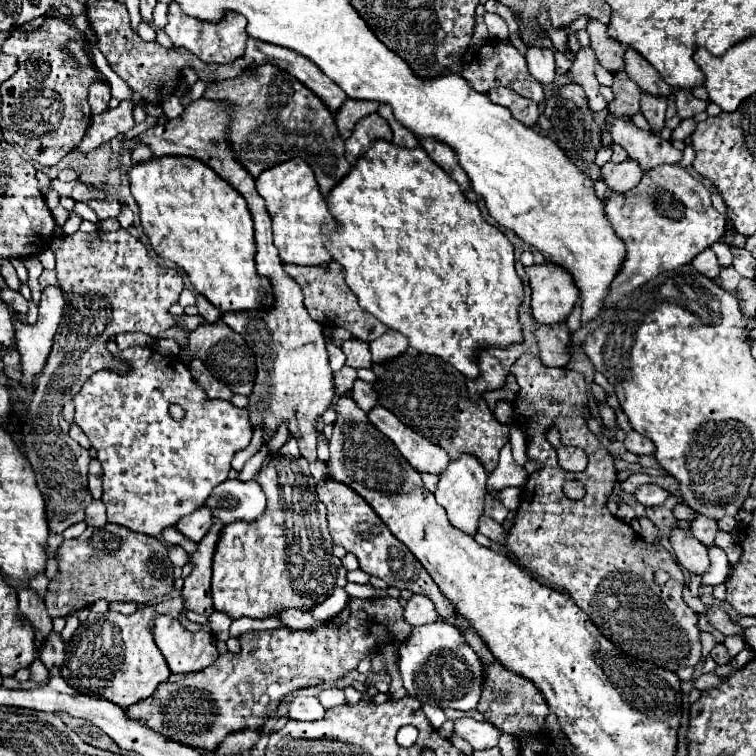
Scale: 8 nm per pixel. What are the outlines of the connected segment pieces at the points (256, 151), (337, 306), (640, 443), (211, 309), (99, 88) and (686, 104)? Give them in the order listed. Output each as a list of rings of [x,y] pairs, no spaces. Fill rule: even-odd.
[[[263,64],[245,70],[237,78],[211,84],[203,96],[227,100],[239,106],[233,112],[233,122],[227,138],[233,144],[235,156],[243,162],[251,176],[257,178],[263,170],[275,164],[291,158],[301,158],[313,168],[317,184],[325,196],[349,172],[345,142],[331,124],[331,110],[315,92],[305,88],[305,84],[301,84],[289,72],[273,64]]]
[[[327,262],[327,264],[319,264],[319,266],[287,264],[285,270],[303,288],[301,292],[305,296],[305,308],[311,314],[311,318],[321,322],[323,326],[331,326],[331,328],[341,326],[347,332],[351,332],[355,338],[365,340],[365,342],[371,342],[371,340],[379,338],[387,330],[385,324],[379,324],[379,320],[375,320],[375,316],[371,316],[367,310],[363,310],[359,306],[357,296],[351,292],[351,288],[347,288],[347,282],[343,280],[339,264],[335,264],[335,262]]]
[[[627,432],[627,438],[623,444],[633,454],[649,454],[651,456],[651,452],[655,452],[655,444],[647,436],[641,436],[639,432]]]
[[[197,296],[197,310],[207,322],[217,322],[221,318],[221,312],[205,296]]]
[[[103,78],[95,80],[89,86],[89,106],[91,106],[91,112],[93,114],[105,112],[109,100],[111,100],[111,86],[109,86],[109,82],[105,82]]]
[[[675,88],[675,98],[677,98],[677,116],[681,120],[693,118],[699,112],[705,112],[709,104],[707,100],[699,100],[689,90],[681,90],[681,88]]]

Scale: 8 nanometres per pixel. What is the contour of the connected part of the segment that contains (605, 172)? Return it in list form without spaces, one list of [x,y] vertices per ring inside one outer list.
[[[625,160],[625,162],[607,162],[601,166],[601,176],[605,178],[609,190],[615,192],[627,192],[639,184],[643,172],[635,160]]]

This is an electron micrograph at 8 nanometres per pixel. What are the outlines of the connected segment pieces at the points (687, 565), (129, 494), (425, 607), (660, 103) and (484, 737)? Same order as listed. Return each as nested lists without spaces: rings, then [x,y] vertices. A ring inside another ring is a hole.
[[[675,528],[671,532],[671,546],[683,570],[691,574],[705,574],[709,570],[707,548],[689,530]]]
[[[115,340],[109,341],[107,348],[113,358],[125,362],[129,370],[121,374],[95,372],[73,398],[75,422],[97,450],[97,458],[103,466],[103,502],[109,522],[121,524],[133,532],[157,536],[163,528],[175,526],[183,516],[205,504],[211,490],[229,476],[233,454],[249,446],[253,426],[247,408],[209,398],[177,356],[163,356],[143,346],[119,350]],[[171,404],[179,404],[185,410],[181,422],[171,418]]]
[[[413,596],[403,612],[405,620],[413,626],[423,626],[439,620],[439,614],[435,610],[435,604],[427,596]]]
[[[647,92],[641,94],[641,112],[649,120],[651,128],[663,128],[665,108],[667,108],[667,102],[661,96],[651,96]]]
[[[475,718],[453,720],[453,732],[465,738],[475,750],[487,750],[497,746],[497,740],[501,734],[491,722],[479,722]]]

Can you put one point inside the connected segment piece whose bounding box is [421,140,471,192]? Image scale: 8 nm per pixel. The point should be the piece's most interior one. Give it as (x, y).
(443, 157)

